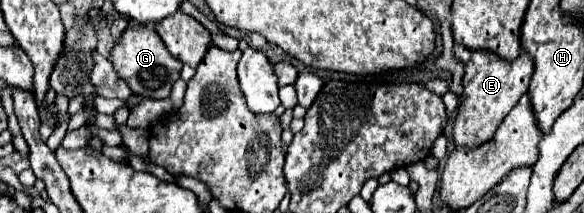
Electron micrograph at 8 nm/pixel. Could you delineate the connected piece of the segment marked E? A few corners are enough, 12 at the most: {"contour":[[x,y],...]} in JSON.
{"contour":[[533,62],[465,64],[455,146],[479,148],[527,92]]}

